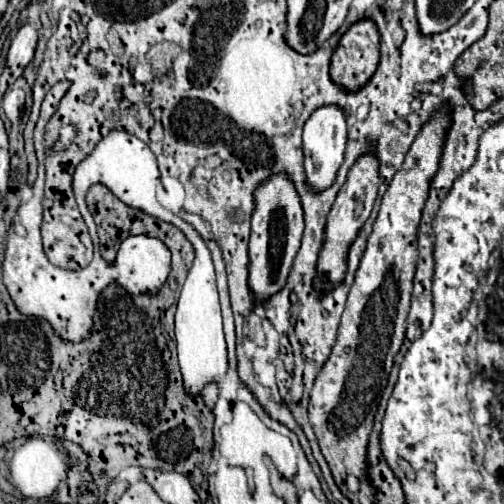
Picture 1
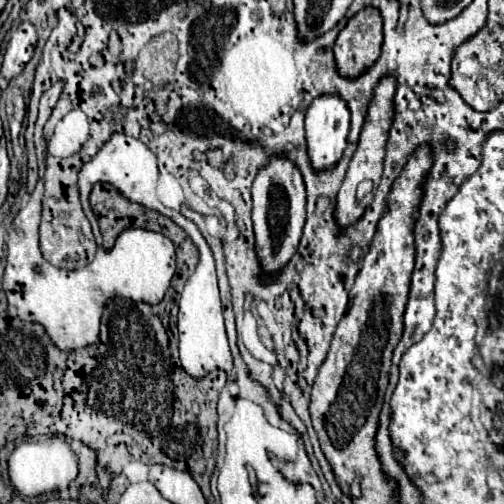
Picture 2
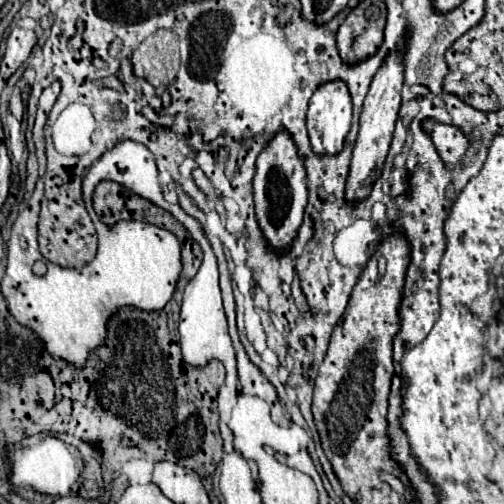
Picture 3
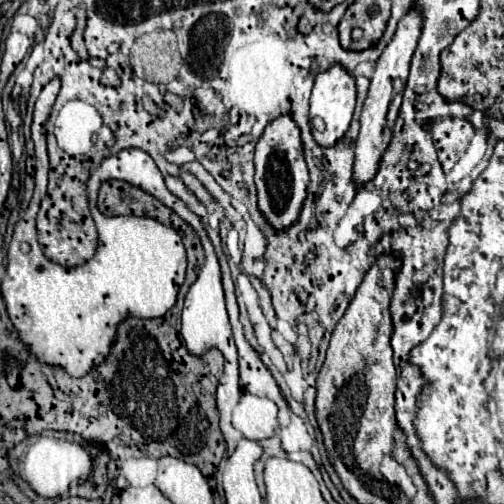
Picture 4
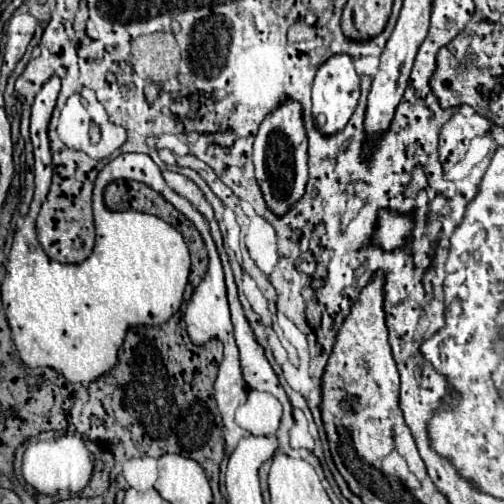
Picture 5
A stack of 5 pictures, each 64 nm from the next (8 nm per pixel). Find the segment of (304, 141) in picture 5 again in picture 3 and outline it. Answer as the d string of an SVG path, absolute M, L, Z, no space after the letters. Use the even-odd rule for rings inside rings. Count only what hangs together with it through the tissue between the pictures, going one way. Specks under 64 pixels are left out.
M288 130L276 132L268 144L262 148L256 160L256 176L254 176L254 202L256 202L256 218L268 242L278 248L286 250L288 244L294 240L296 230L302 224L302 214L306 208L306 168L298 156L296 142Z

